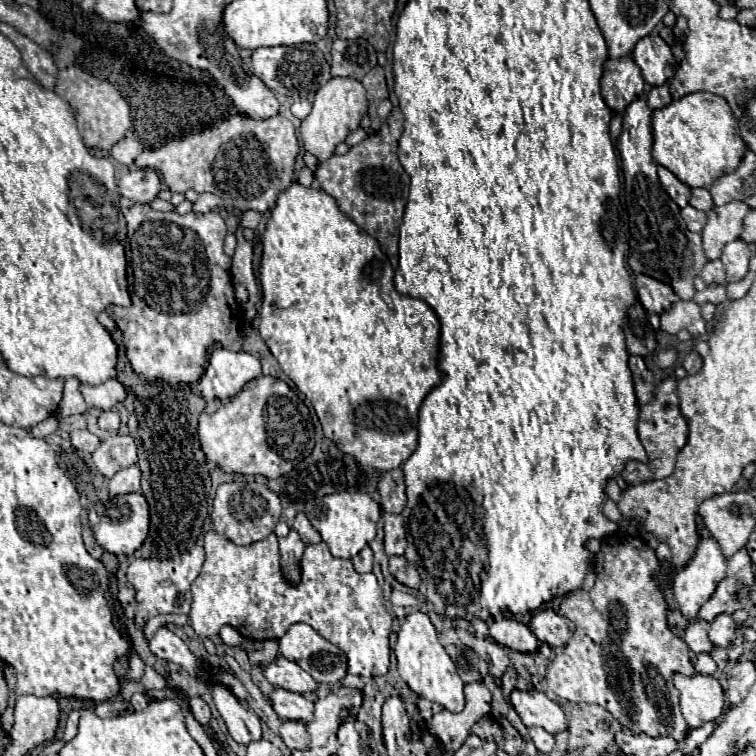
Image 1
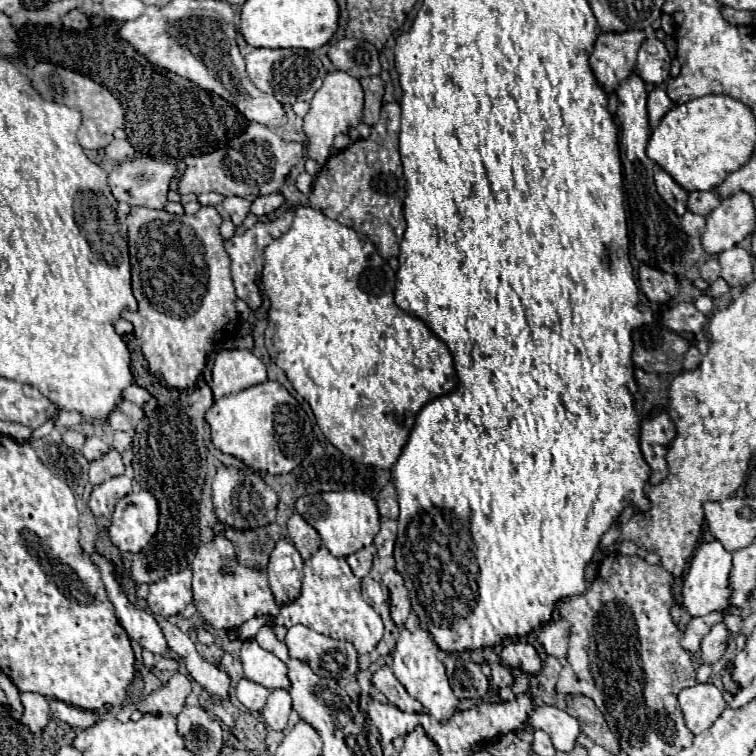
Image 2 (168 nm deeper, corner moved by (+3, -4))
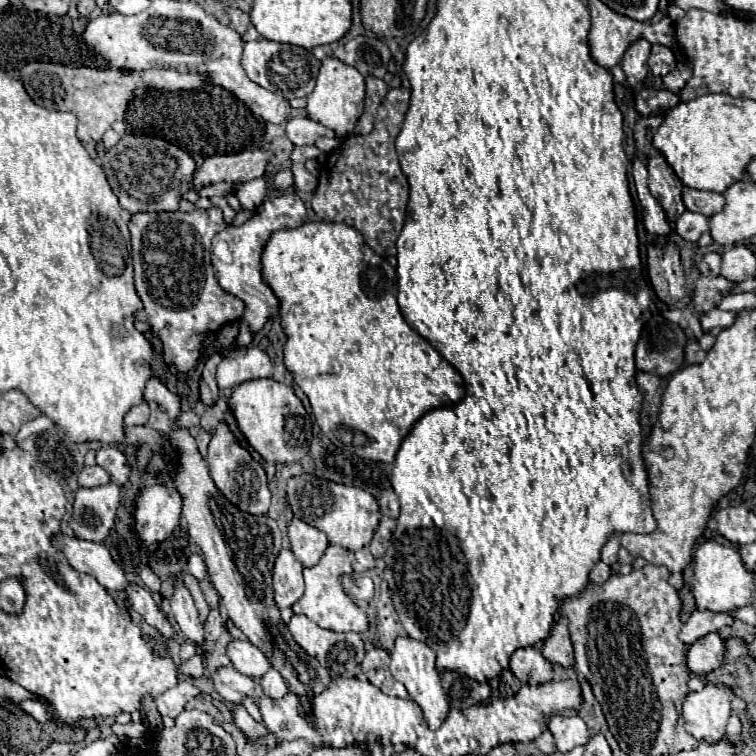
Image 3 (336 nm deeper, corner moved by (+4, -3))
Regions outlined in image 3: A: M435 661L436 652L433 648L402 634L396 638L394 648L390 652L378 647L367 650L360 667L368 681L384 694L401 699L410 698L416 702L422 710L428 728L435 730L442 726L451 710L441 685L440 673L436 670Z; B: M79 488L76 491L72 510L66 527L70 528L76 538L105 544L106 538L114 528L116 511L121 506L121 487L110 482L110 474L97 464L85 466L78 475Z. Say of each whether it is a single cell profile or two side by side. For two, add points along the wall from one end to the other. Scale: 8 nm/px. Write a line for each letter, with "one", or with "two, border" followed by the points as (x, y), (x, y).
A: two, border (389, 652), (389, 672), (403, 686), (409, 697)
B: two, border (109, 482), (97, 486), (79, 487)

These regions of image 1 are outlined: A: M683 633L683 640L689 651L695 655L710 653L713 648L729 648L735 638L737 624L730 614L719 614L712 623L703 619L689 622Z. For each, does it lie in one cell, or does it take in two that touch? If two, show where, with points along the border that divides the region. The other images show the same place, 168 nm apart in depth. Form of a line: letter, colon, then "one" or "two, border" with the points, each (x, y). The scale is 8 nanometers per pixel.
A: two, border (709, 623), (707, 636), (715, 646)

